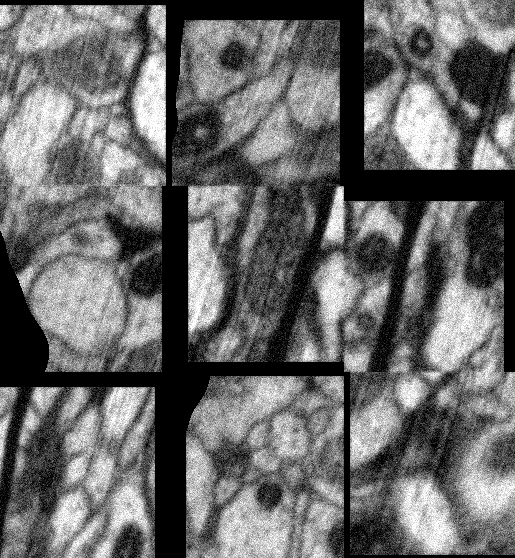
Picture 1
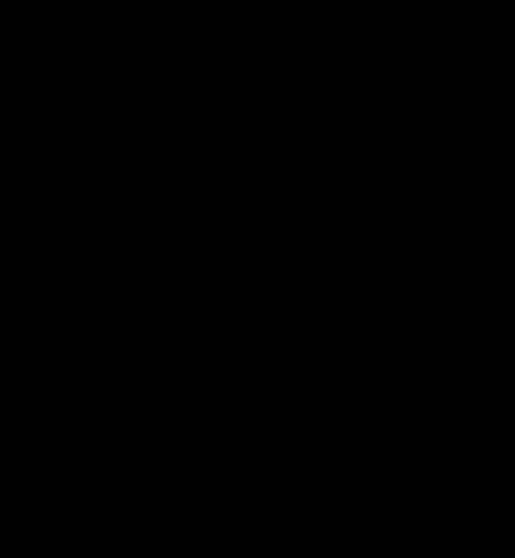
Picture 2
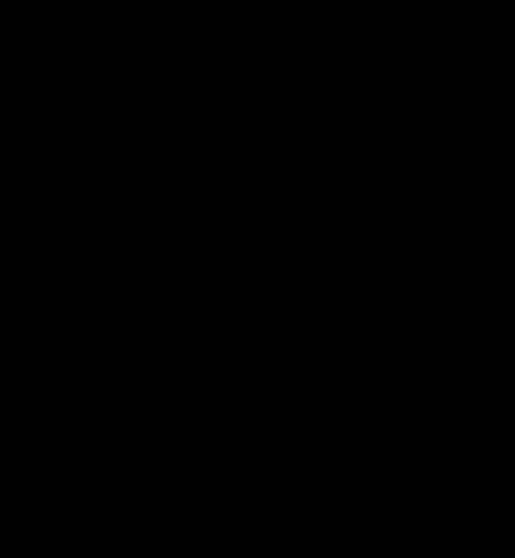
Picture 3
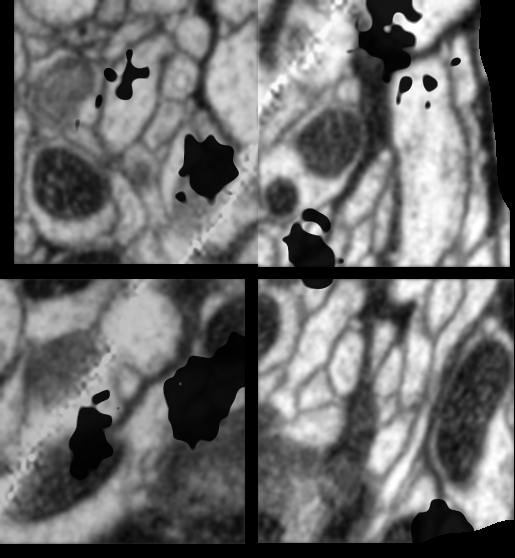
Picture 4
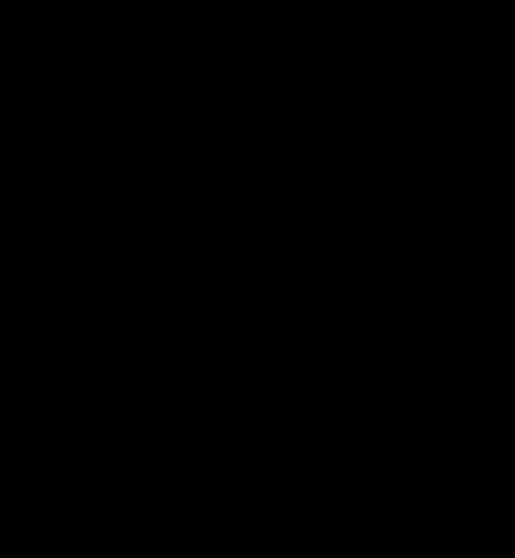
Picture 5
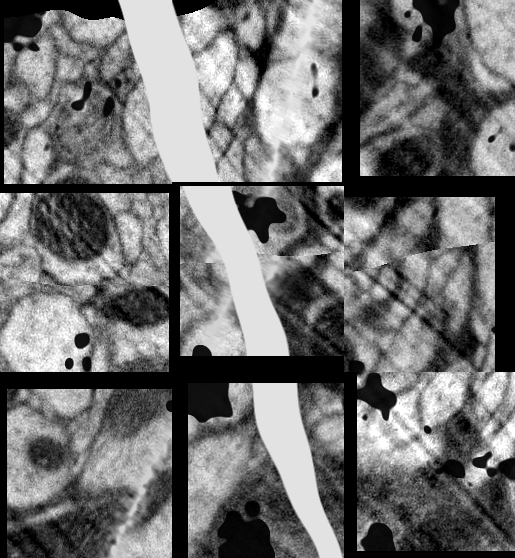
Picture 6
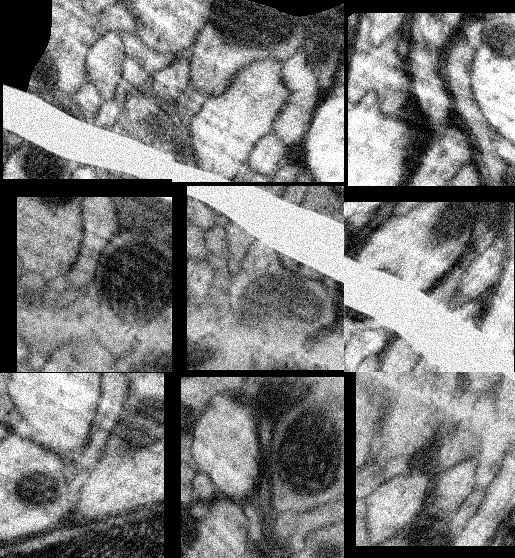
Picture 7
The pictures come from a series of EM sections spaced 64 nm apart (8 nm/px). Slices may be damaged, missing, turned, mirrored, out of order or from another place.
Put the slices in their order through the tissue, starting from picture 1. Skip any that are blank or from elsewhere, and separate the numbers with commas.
1, 4, 6, 7

